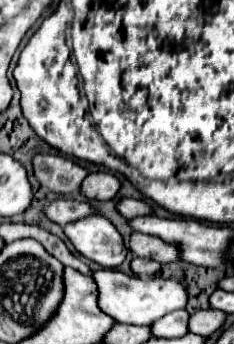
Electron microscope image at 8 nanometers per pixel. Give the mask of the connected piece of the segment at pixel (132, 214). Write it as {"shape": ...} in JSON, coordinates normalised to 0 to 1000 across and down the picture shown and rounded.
{"shape":[[[521,578],[504,590],[504,613],[538,637],[581,637],[581,631],[607,631],[607,625],[650,625],[650,602],[624,584],[598,584],[598,578]]]}

